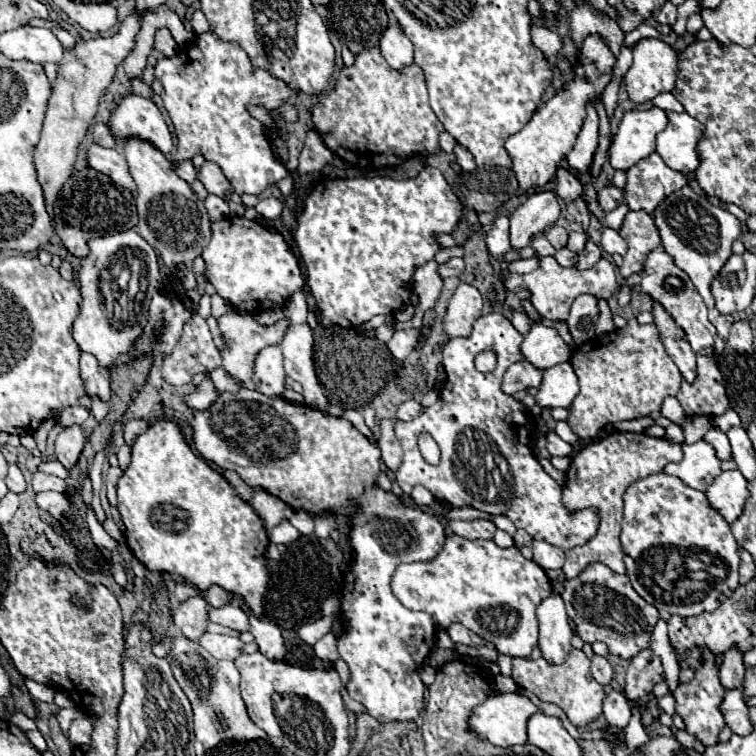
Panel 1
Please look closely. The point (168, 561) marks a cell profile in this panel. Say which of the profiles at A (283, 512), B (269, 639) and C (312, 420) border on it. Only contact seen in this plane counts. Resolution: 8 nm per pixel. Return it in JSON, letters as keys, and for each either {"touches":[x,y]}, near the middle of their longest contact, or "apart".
{"A":{"touches":[259,516]},"B":{"touches":[257,616]},"C":{"touches":[204,458]}}

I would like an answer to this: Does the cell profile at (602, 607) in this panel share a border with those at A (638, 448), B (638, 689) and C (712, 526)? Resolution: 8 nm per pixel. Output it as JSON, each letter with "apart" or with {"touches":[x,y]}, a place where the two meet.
{"A":{"touches":[595,562]},"B":{"touches":[639,652]},"C":{"touches":[640,595]}}

